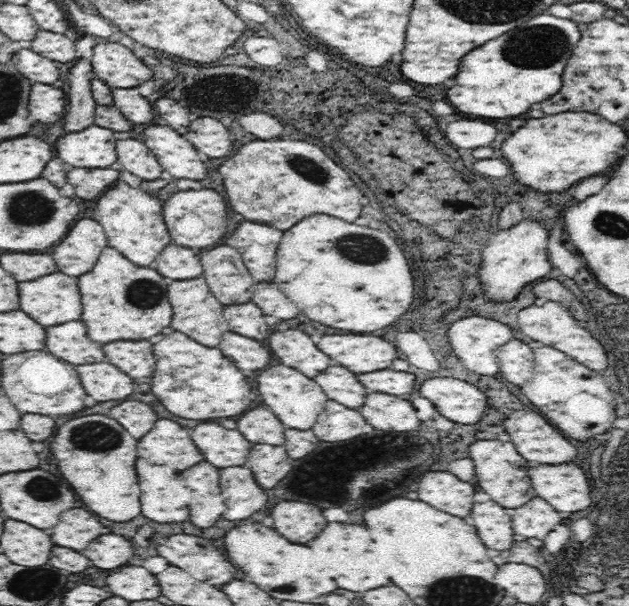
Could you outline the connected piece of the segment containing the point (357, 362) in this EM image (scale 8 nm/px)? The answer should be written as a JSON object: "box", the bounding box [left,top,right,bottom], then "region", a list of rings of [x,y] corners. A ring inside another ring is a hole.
{"box":[317,335,399,375],"region":[[[325,335],[317,339],[317,347],[327,353],[335,365],[343,365],[355,375],[391,369],[391,363],[399,359],[393,341],[373,335]]]}

